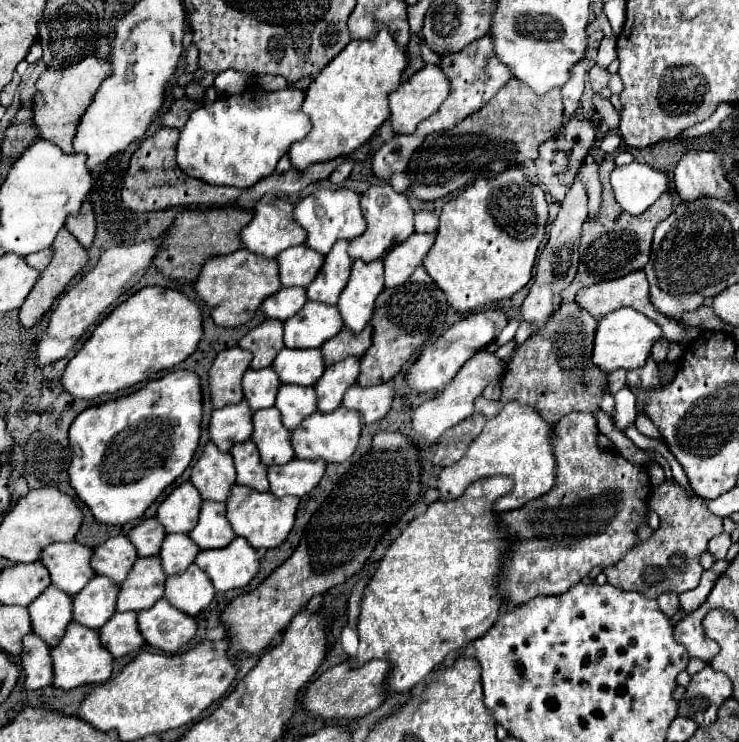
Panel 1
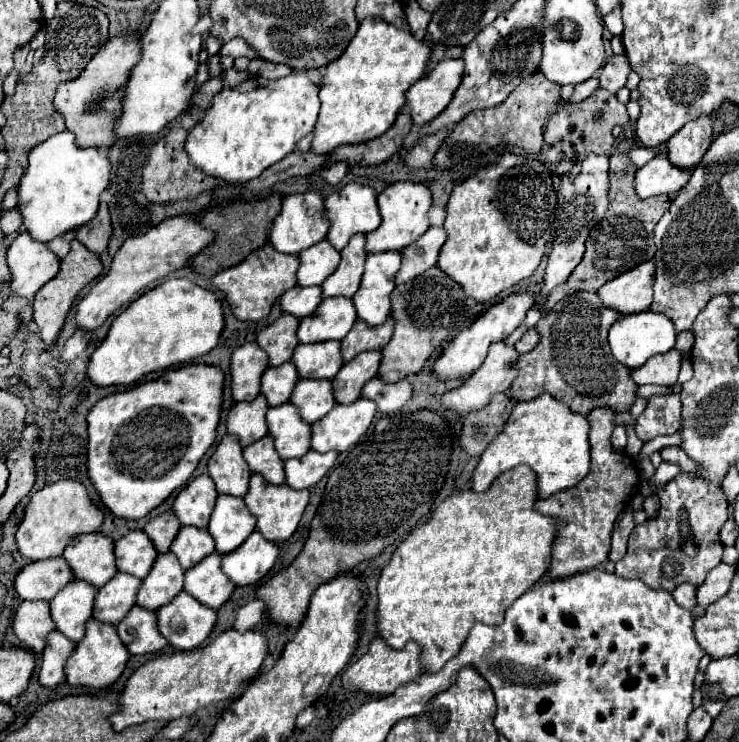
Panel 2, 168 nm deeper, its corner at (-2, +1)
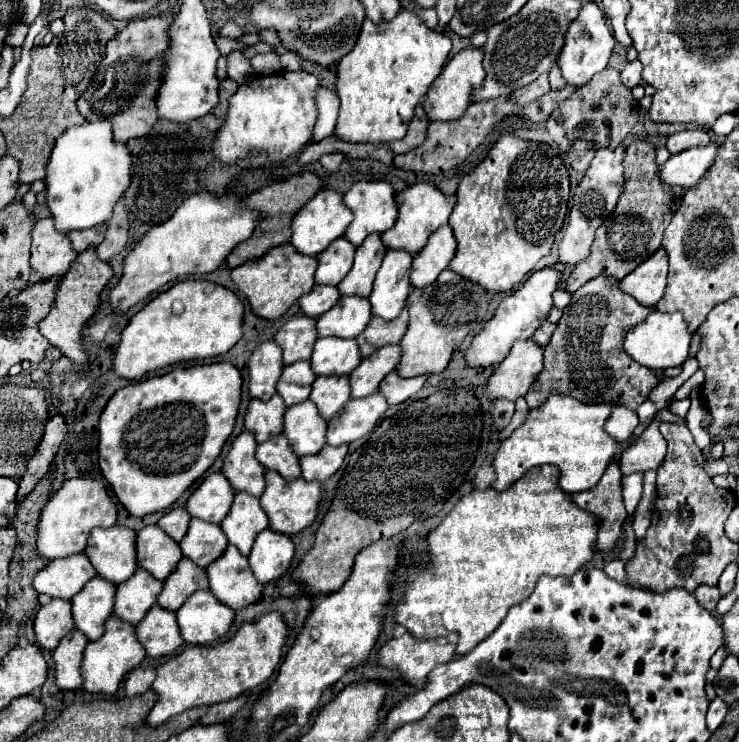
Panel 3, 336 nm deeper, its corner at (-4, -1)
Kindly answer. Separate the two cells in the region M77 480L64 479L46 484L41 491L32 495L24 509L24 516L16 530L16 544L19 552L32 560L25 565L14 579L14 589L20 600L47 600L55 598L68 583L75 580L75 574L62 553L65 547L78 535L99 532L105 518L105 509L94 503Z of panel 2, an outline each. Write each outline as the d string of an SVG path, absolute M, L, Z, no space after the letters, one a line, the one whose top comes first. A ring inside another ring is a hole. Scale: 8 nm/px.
M64 479L46 484L41 491L30 497L16 530L16 544L23 556L29 560L62 556L65 547L78 535L99 532L105 518L105 509L92 501L85 488L85 485L77 480Z
M64 557L32 560L25 565L14 579L14 589L20 600L47 600L55 598L75 574Z

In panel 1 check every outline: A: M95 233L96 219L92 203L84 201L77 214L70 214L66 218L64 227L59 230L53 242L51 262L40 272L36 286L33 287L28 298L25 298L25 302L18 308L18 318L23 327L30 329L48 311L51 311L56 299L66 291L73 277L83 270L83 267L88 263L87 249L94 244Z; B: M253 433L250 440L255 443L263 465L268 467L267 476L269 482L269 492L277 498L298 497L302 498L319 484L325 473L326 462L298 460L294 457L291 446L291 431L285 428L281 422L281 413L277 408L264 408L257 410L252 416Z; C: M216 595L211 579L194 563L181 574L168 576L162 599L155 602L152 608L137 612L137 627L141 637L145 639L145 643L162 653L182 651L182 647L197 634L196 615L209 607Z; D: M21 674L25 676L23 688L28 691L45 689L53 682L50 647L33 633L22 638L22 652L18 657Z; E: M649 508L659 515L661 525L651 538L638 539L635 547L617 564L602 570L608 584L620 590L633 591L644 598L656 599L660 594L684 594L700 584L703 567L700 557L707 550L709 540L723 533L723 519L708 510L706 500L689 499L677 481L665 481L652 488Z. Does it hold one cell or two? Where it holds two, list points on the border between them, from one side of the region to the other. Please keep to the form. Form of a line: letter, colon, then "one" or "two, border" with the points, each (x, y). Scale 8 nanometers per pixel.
A: two, border (64, 226), (75, 238), (86, 249)
B: two, border (294, 457), (284, 463), (267, 466)
C: two, border (162, 599), (166, 599), (174, 607), (194, 618)
D: one
E: one

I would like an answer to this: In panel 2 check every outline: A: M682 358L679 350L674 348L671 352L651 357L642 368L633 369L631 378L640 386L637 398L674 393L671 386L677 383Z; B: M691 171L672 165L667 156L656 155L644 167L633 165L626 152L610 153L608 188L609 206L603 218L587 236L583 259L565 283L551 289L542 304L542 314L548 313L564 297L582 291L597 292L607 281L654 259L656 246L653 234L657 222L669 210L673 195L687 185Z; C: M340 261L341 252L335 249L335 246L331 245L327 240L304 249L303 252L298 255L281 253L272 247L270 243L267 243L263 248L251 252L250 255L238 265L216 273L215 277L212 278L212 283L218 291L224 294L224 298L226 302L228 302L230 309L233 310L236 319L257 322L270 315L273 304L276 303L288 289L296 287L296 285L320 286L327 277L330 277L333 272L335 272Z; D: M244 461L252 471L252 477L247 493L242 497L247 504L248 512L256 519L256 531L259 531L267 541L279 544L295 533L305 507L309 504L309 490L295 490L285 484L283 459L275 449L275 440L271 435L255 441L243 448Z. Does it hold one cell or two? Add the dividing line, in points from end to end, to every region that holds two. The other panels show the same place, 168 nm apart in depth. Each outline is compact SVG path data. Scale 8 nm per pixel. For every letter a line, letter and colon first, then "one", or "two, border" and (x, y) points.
A: two, border (640, 386), (646, 383), (670, 386)
B: two, border (640, 167), (634, 174), (634, 189), (642, 199), (658, 194), (667, 194), (672, 197)
C: two, border (298, 255), (299, 264), (296, 272), (298, 284)
D: two, border (252, 474), (258, 473), (269, 483), (284, 484)

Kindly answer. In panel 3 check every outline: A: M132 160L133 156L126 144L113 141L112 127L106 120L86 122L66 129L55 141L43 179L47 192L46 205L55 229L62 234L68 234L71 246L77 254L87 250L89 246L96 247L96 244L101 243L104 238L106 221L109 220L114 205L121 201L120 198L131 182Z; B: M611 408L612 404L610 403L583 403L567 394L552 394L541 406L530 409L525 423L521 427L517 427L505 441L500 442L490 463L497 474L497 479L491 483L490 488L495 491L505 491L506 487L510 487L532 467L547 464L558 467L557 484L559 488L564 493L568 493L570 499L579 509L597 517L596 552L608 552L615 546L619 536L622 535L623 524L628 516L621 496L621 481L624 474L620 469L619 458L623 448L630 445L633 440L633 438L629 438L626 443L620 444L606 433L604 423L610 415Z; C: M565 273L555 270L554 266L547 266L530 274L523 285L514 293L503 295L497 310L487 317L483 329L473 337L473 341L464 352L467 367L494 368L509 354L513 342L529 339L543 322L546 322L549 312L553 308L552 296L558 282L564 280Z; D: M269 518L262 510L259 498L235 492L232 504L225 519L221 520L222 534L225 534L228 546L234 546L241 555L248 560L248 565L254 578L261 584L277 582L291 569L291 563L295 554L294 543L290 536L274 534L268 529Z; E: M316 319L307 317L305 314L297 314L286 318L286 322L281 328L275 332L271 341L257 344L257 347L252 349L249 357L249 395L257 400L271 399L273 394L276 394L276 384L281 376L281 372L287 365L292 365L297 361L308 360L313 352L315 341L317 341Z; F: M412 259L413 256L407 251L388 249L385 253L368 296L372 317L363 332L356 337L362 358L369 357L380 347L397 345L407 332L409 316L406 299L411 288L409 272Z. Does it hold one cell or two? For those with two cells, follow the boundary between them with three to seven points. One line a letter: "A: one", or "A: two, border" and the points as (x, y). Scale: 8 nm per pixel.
A: two, border (104, 225), (100, 224), (89, 228), (75, 229), (68, 234)
B: two, border (618, 459), (615, 457), (608, 463), (594, 485), (569, 495)
C: one
D: two, border (267, 529), (264, 528), (253, 539), (246, 557)
E: two, border (272, 340), (281, 352), (282, 362), (286, 365)
F: two, border (405, 308), (395, 318), (390, 320), (375, 315), (372, 316)

